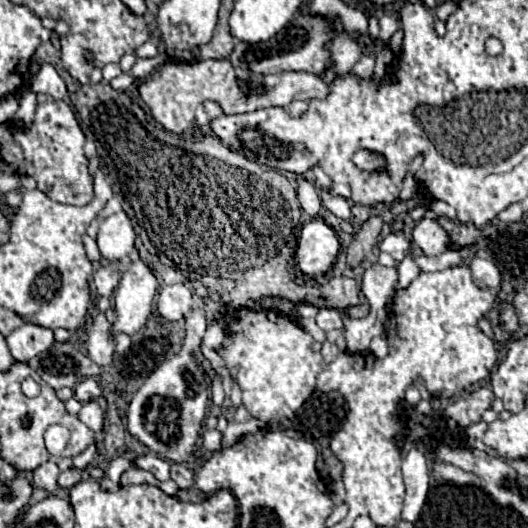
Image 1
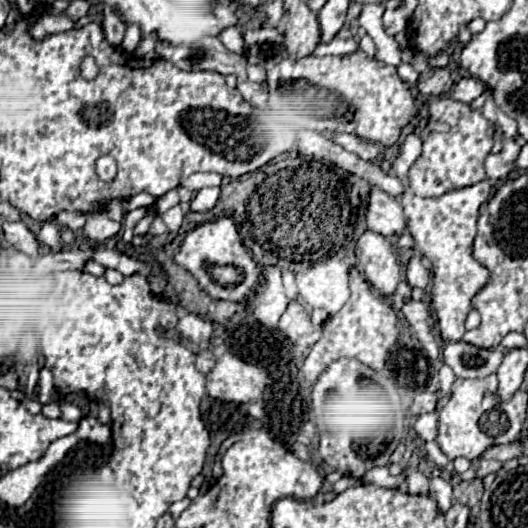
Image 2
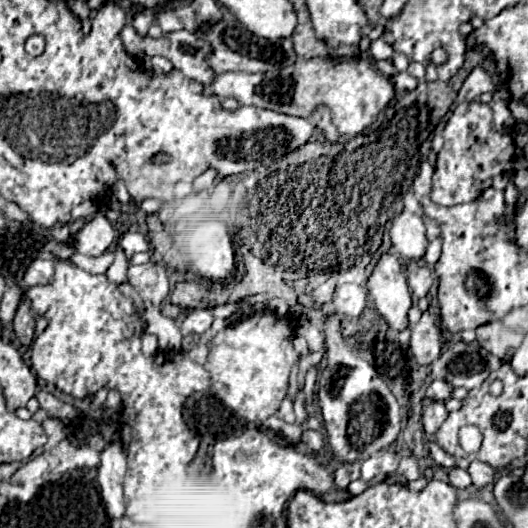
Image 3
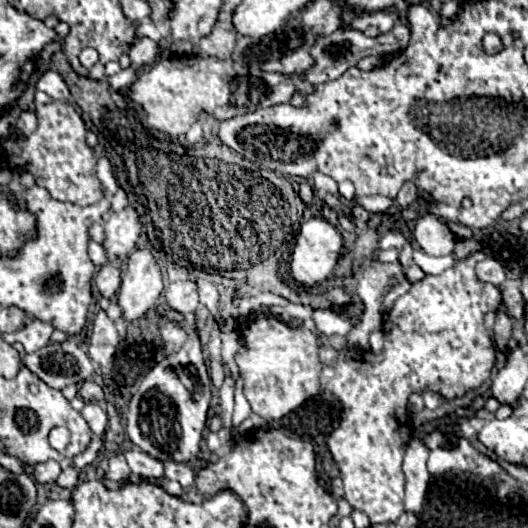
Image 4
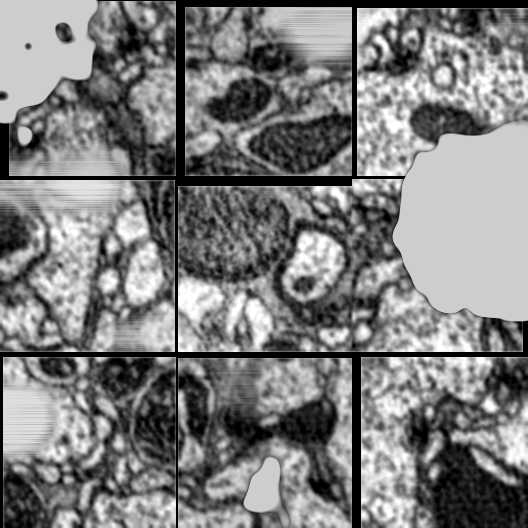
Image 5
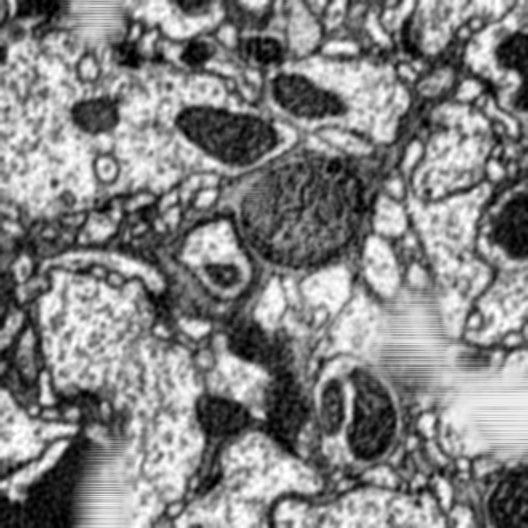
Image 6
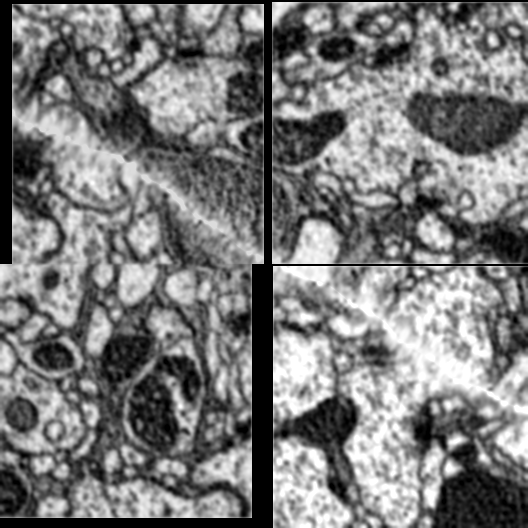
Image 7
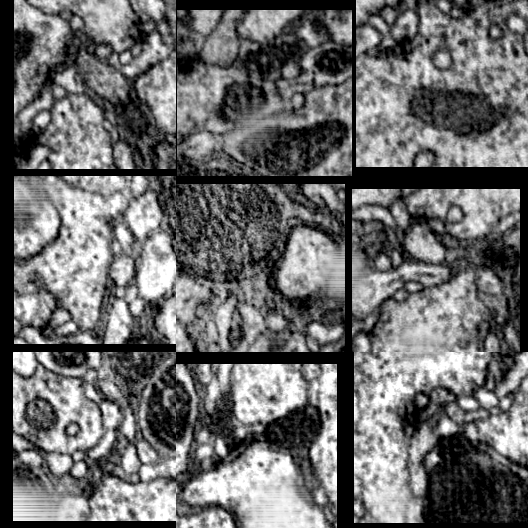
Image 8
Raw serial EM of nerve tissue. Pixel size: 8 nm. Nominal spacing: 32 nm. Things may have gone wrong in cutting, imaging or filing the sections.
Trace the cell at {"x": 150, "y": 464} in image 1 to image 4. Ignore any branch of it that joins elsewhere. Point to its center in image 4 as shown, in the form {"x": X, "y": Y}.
{"x": 140, "y": 463}

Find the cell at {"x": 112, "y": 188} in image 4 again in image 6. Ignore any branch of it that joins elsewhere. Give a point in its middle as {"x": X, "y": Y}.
{"x": 447, "y": 229}

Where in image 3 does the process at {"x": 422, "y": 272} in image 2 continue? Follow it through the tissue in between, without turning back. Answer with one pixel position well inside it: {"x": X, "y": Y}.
{"x": 420, "y": 280}

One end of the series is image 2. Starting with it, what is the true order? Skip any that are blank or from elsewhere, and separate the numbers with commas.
2, 6, 5, 8, 7, 4, 3, 1

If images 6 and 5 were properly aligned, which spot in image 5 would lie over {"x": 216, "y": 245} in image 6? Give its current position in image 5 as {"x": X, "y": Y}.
{"x": 312, "y": 255}

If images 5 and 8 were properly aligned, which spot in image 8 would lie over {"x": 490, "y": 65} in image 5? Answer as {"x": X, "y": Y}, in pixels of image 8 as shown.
{"x": 489, "y": 49}

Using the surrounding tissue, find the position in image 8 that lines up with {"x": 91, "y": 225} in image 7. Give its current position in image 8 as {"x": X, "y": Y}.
{"x": 86, "y": 209}

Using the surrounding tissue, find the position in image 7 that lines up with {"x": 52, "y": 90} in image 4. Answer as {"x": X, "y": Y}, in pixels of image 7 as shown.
{"x": 56, "y": 90}

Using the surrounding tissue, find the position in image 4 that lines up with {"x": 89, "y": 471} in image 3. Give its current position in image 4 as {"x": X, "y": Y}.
{"x": 438, "y": 471}

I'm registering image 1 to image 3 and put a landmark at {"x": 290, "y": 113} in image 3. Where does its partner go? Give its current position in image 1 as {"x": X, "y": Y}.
{"x": 237, "y": 113}

